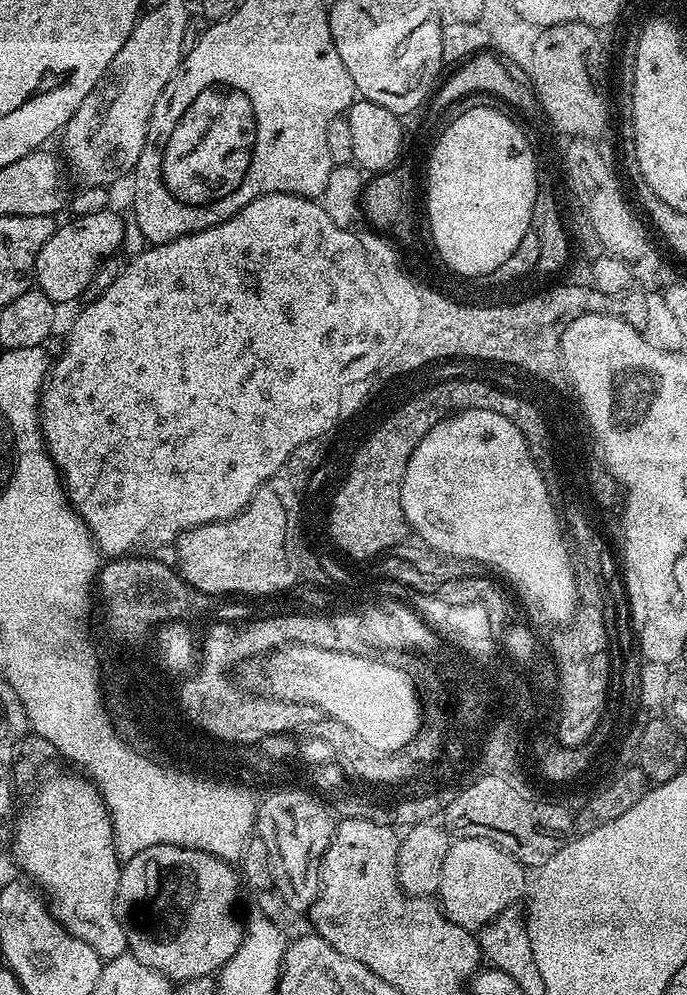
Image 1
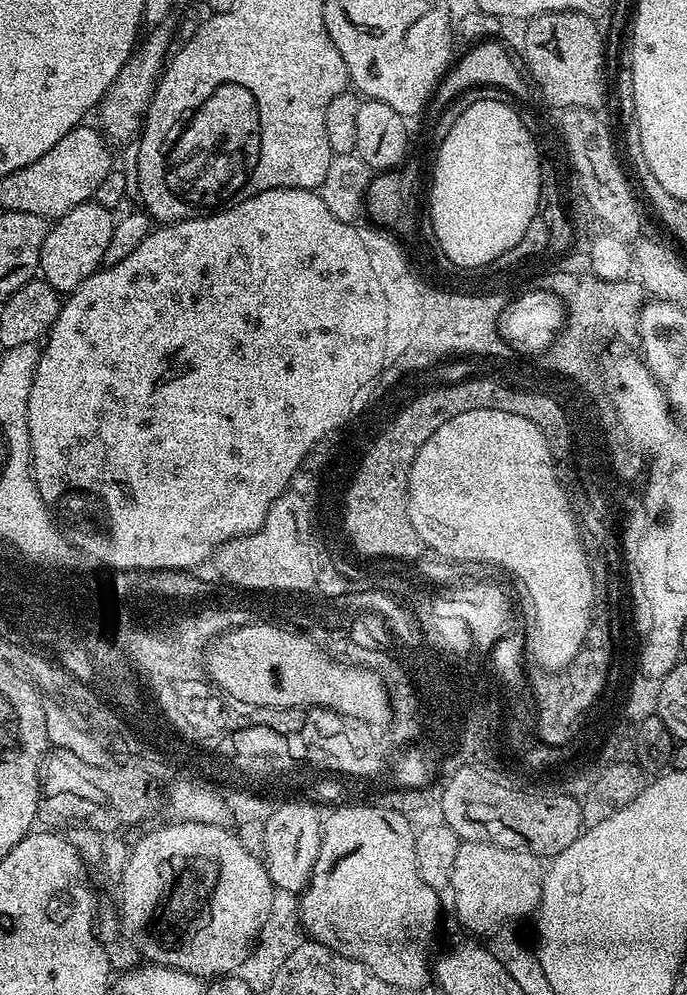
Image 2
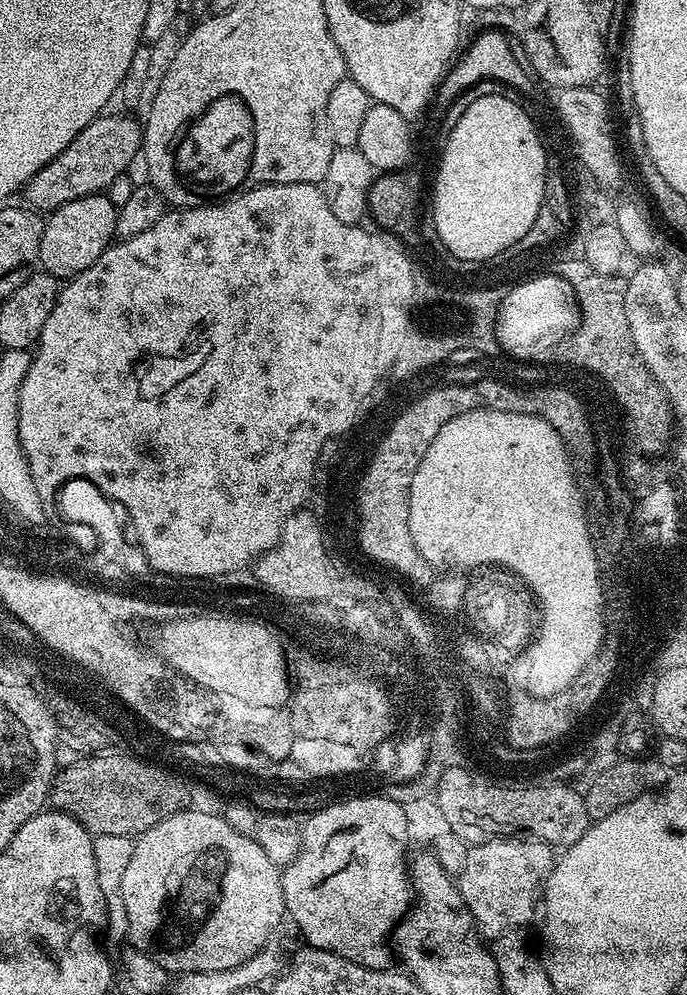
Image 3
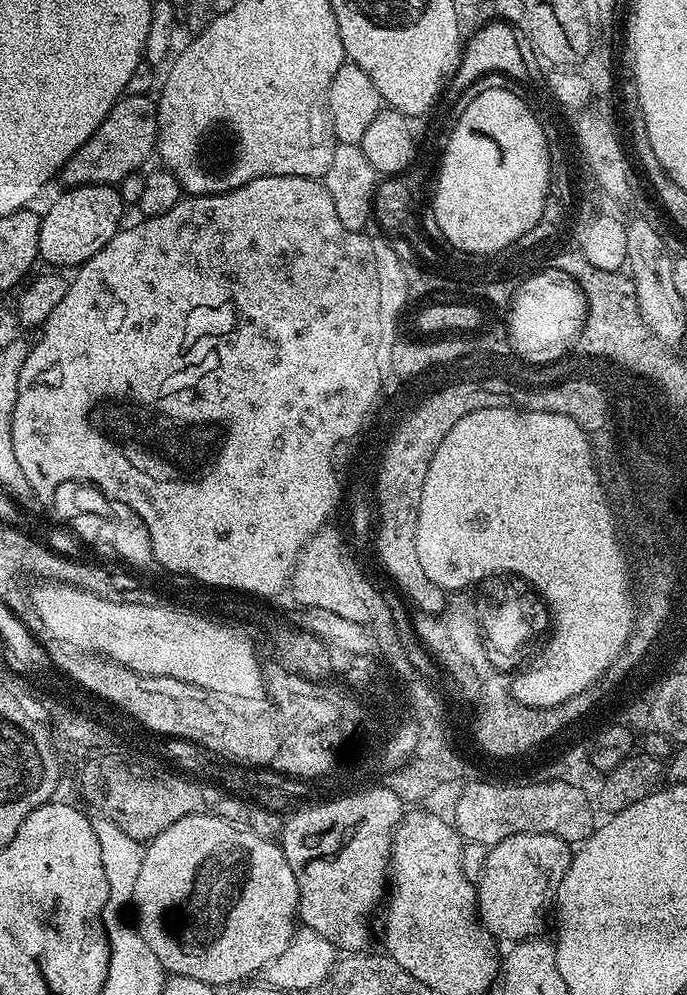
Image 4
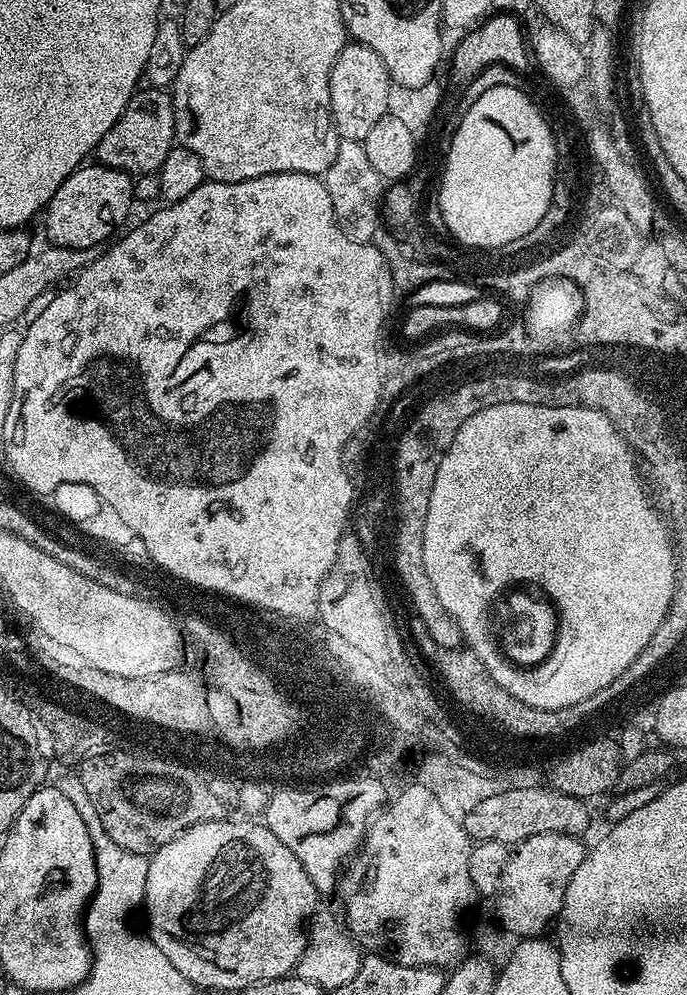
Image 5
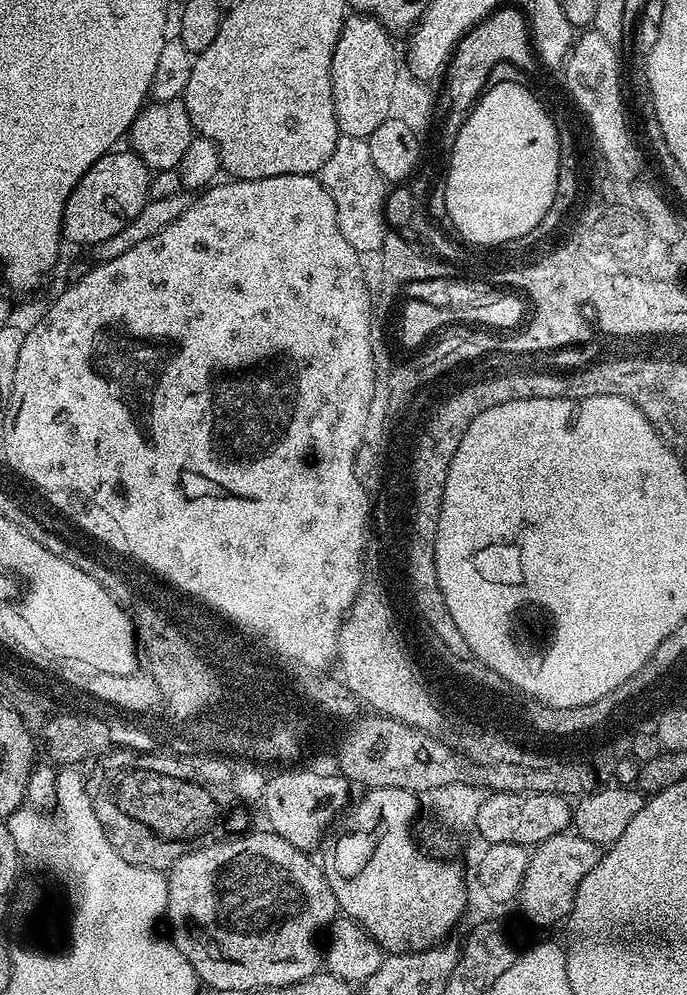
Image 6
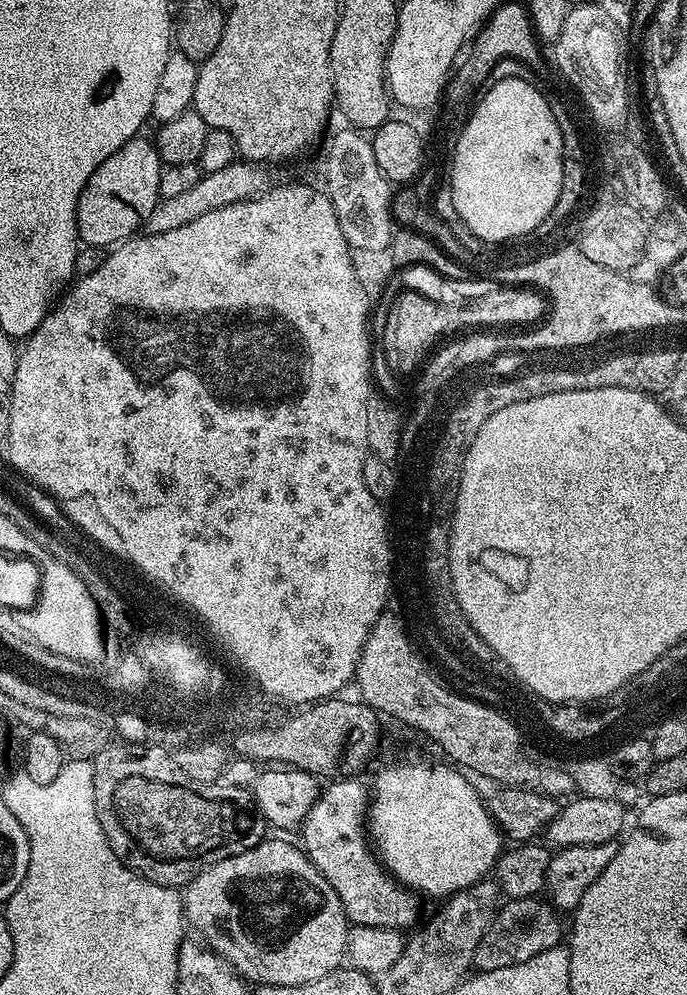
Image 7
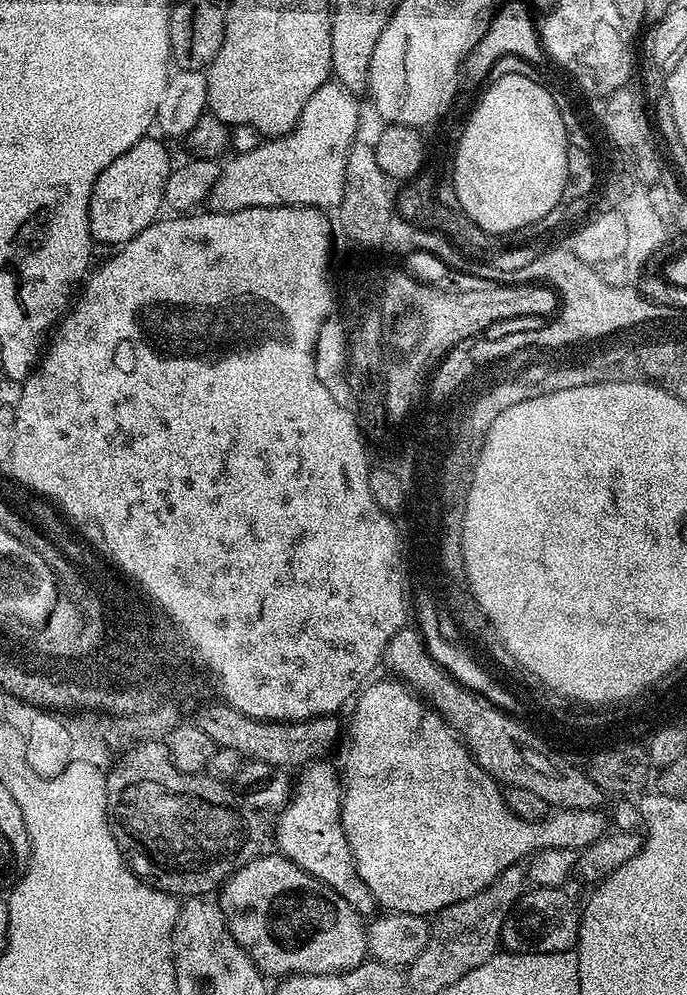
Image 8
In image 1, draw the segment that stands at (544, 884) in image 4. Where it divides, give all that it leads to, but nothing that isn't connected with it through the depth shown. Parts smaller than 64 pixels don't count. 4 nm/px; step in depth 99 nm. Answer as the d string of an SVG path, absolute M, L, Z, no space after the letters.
M456 838L442 862L438 903L450 922L469 930L489 924L502 910L513 907L524 892L525 865L489 840Z

